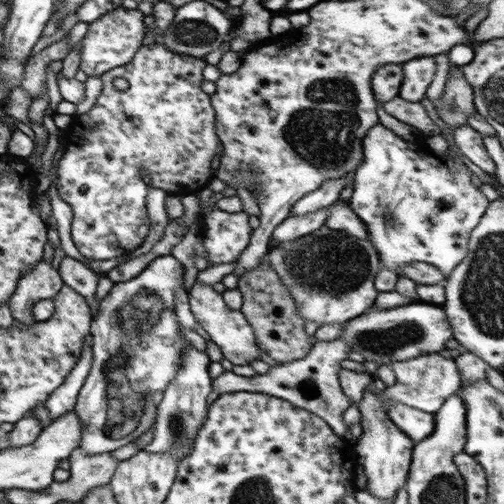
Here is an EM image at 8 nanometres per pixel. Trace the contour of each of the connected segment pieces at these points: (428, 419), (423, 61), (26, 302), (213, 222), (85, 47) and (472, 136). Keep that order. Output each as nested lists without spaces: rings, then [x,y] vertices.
[[[390,403],[390,420],[412,440],[418,441],[432,436],[435,429],[434,415],[400,403]]]
[[[423,56],[402,65],[403,79],[399,97],[408,102],[420,102],[436,72],[435,56]]]
[[[41,260],[19,280],[14,294],[8,300],[8,306],[15,322],[34,324],[32,307],[38,300],[54,298],[63,287],[61,274],[51,263]]]
[[[216,207],[201,218],[202,226],[204,227],[201,242],[208,252],[207,261],[209,266],[234,262],[244,248],[248,246],[251,232],[253,231],[248,225],[248,215],[244,211],[238,214],[227,213]]]
[[[120,6],[118,10],[103,14],[94,22],[89,22],[80,49],[79,69],[85,72],[88,77],[101,77],[105,72],[117,66],[127,65],[142,46],[142,40],[147,32],[144,17],[144,13],[140,10],[128,10],[128,8]]]
[[[465,124],[454,131],[454,141],[462,154],[468,157],[476,166],[479,166],[488,175],[496,172],[495,162],[484,147],[483,137],[476,129]]]

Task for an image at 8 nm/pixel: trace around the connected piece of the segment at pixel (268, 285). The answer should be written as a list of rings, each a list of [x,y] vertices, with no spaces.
[[[267,257],[263,258],[259,266],[240,276],[237,289],[243,296],[239,311],[254,329],[254,335],[264,354],[278,364],[290,363],[308,356],[313,347],[309,340],[314,336],[308,336],[304,331],[306,320],[297,313],[294,299],[269,265]]]

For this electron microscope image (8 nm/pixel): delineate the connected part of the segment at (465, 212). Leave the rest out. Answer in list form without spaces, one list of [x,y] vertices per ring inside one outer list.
[[[382,123],[375,124],[362,140],[364,158],[355,170],[352,182],[354,192],[349,198],[349,207],[364,221],[370,241],[378,250],[382,267],[398,276],[403,276],[401,268],[410,263],[427,262],[449,277],[468,254],[470,233],[490,203],[472,183],[466,165],[458,165],[446,153],[432,151],[426,143],[427,137],[417,131],[416,140],[408,142]]]

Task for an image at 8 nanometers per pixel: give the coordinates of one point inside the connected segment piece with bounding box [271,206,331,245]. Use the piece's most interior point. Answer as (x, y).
(294, 227)

